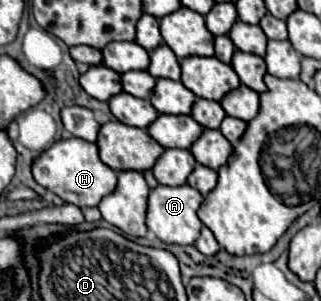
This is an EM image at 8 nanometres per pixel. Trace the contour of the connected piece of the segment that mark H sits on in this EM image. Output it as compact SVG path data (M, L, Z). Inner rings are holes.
M69 138L69 140L57 140L51 148L43 150L31 164L31 172L37 184L41 184L43 188L51 190L53 194L57 194L59 198L63 198L65 202L71 202L79 208L87 208L87 206L97 206L97 202L105 196L111 194L117 186L117 174L105 166L97 154L97 146L91 142L85 142L83 138Z

